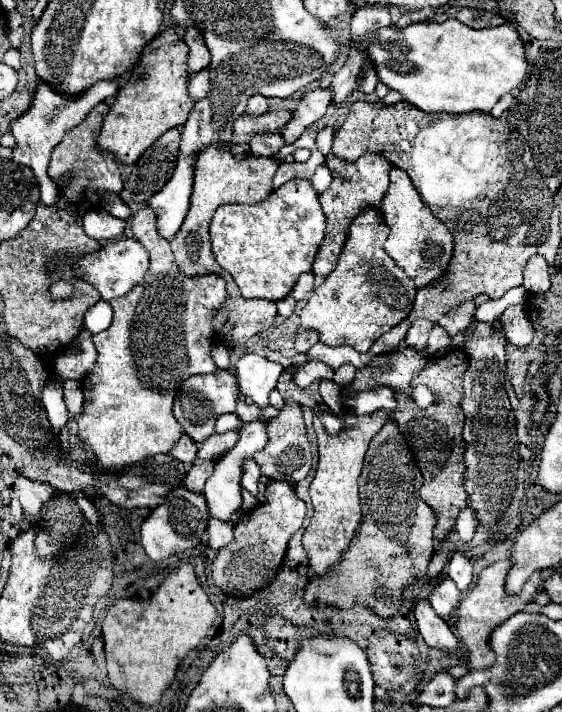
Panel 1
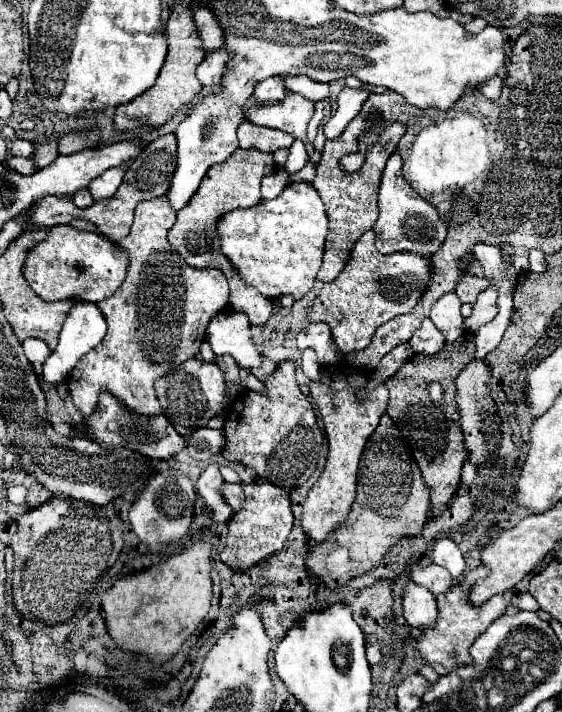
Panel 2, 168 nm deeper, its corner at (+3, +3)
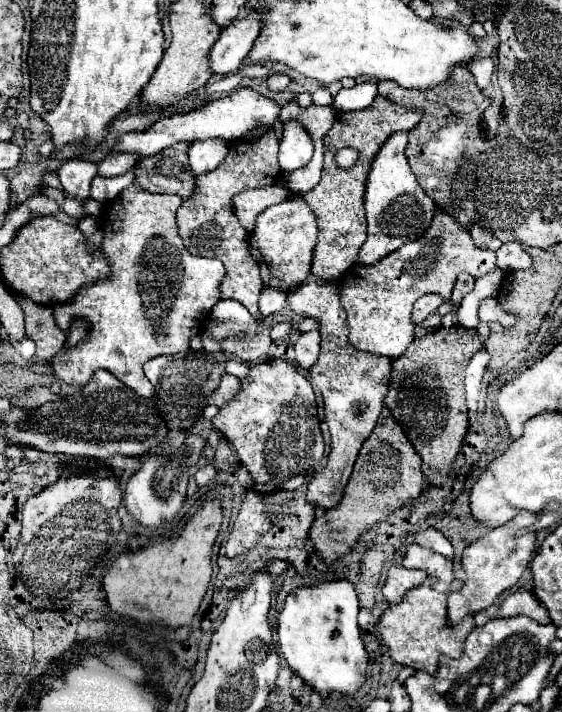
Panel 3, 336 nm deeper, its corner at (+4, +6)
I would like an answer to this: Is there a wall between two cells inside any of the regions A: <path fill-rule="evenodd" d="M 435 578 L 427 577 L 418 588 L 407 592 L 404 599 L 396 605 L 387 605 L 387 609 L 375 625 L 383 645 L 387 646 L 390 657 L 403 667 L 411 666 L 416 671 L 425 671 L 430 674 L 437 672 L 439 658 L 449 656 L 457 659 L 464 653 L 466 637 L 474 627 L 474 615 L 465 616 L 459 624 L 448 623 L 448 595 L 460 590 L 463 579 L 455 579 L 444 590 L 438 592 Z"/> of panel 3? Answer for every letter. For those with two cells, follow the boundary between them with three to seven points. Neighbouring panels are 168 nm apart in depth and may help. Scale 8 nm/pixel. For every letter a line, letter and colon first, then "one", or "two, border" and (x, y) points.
A: one

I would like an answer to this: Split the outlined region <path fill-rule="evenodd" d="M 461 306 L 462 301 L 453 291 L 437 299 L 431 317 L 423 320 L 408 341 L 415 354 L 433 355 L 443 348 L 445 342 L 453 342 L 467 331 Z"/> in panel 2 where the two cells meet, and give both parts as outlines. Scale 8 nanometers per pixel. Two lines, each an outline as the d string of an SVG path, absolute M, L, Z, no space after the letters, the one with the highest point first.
M453 291L445 293L437 299L431 313L431 321L441 331L445 342L453 342L463 332L466 332L466 324L461 317L462 301Z
M426 317L408 343L415 350L415 354L433 355L443 348L445 337L435 327L431 317Z

